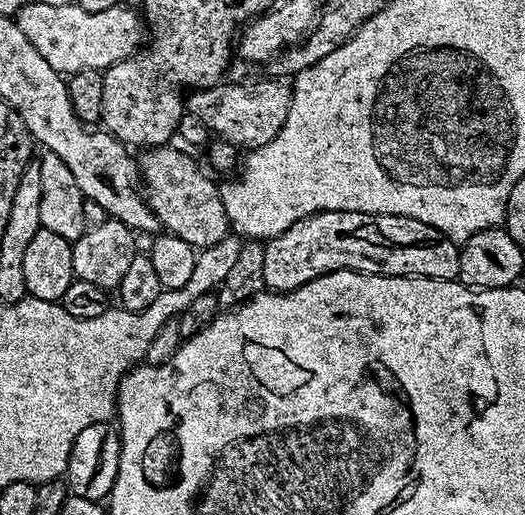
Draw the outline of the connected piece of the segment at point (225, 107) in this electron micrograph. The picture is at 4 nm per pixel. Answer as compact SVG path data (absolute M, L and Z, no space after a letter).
M227 80L218 86L210 86L204 90L192 90L185 98L186 113L201 116L201 121L205 123L208 132L216 139L230 142L237 148L264 146L277 136L277 132L281 132L291 107L292 87L288 83L287 86L283 83L286 81L275 81L279 82L230 82Z

